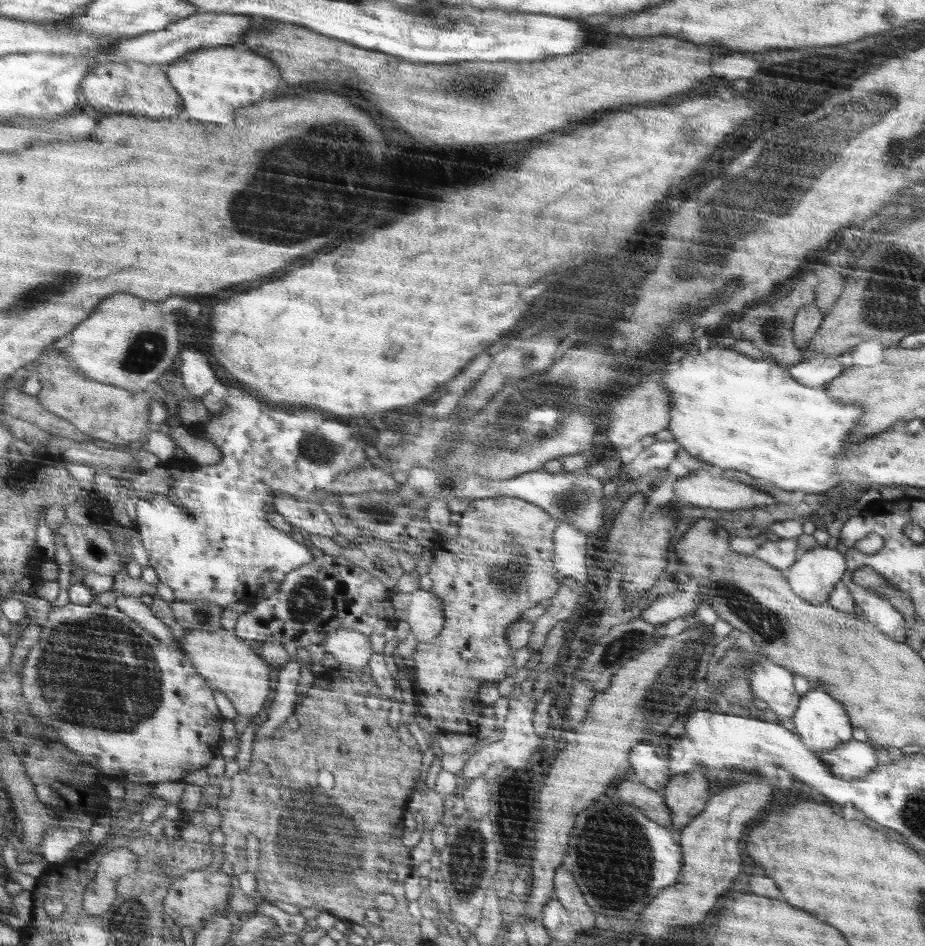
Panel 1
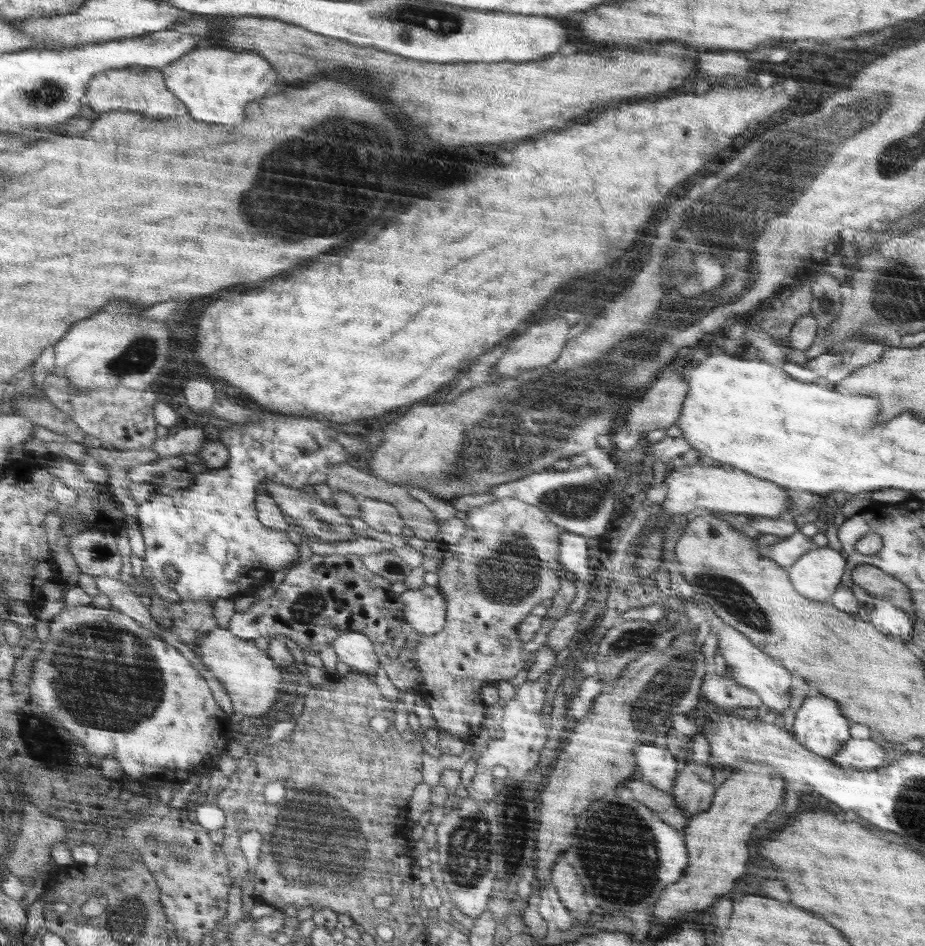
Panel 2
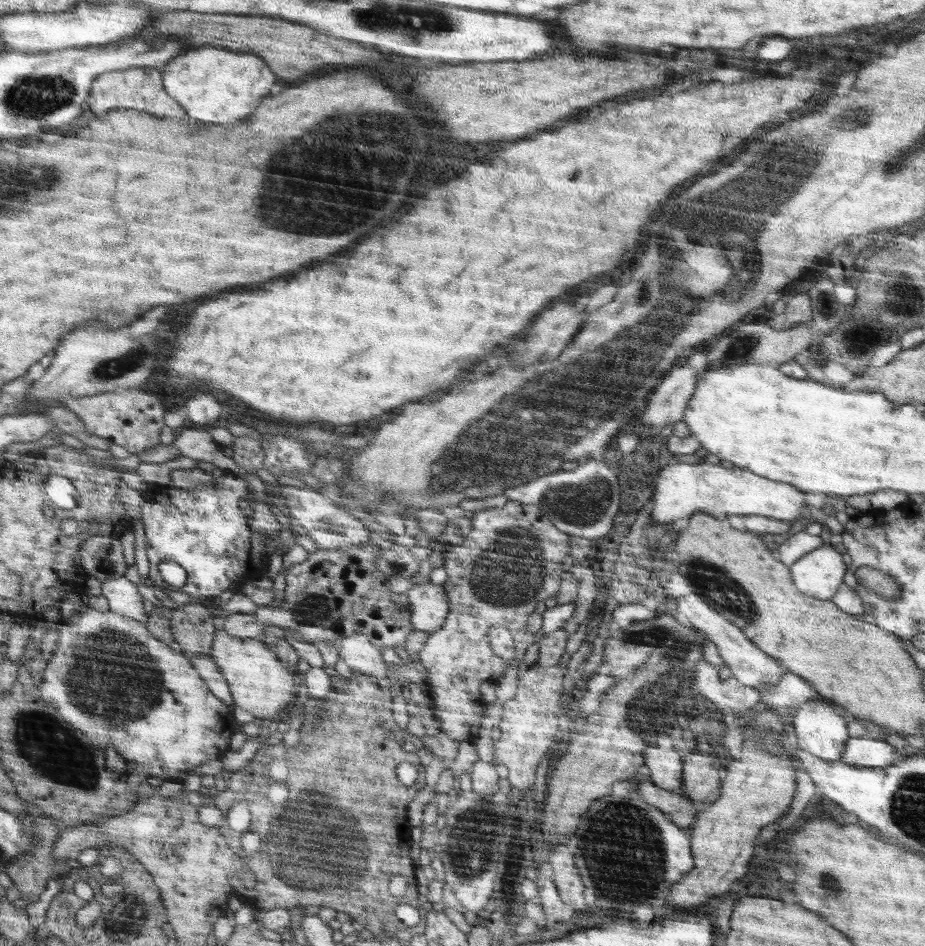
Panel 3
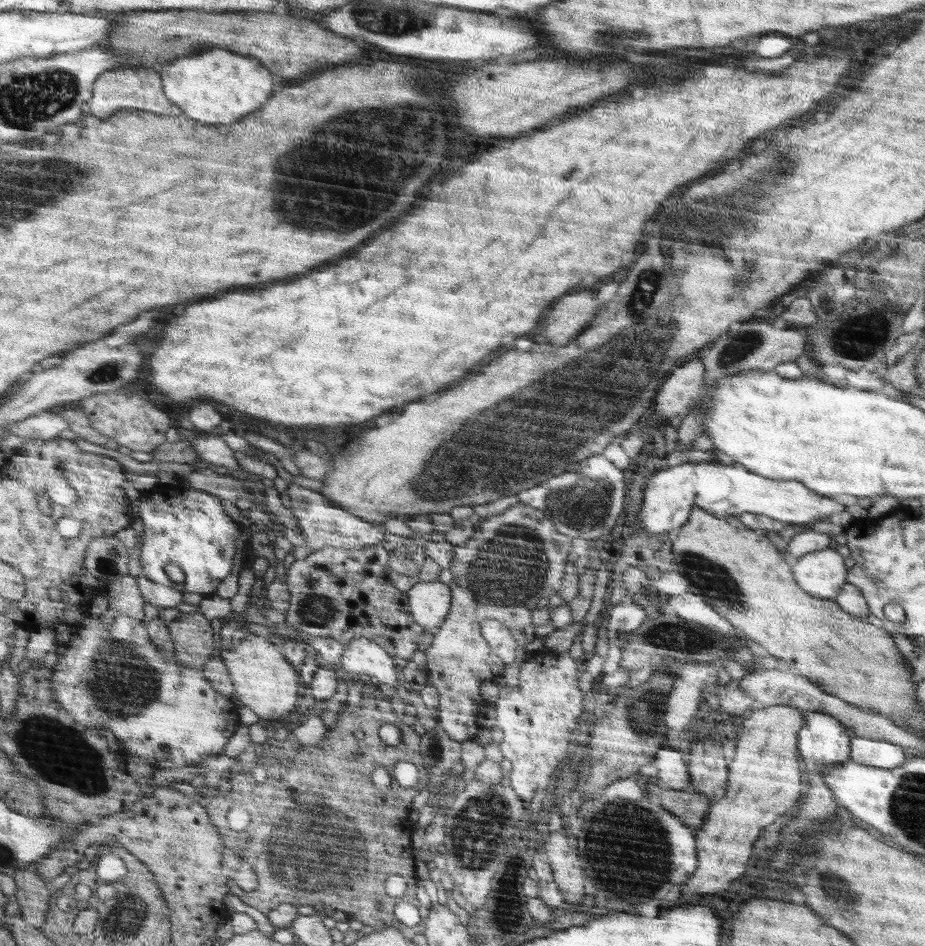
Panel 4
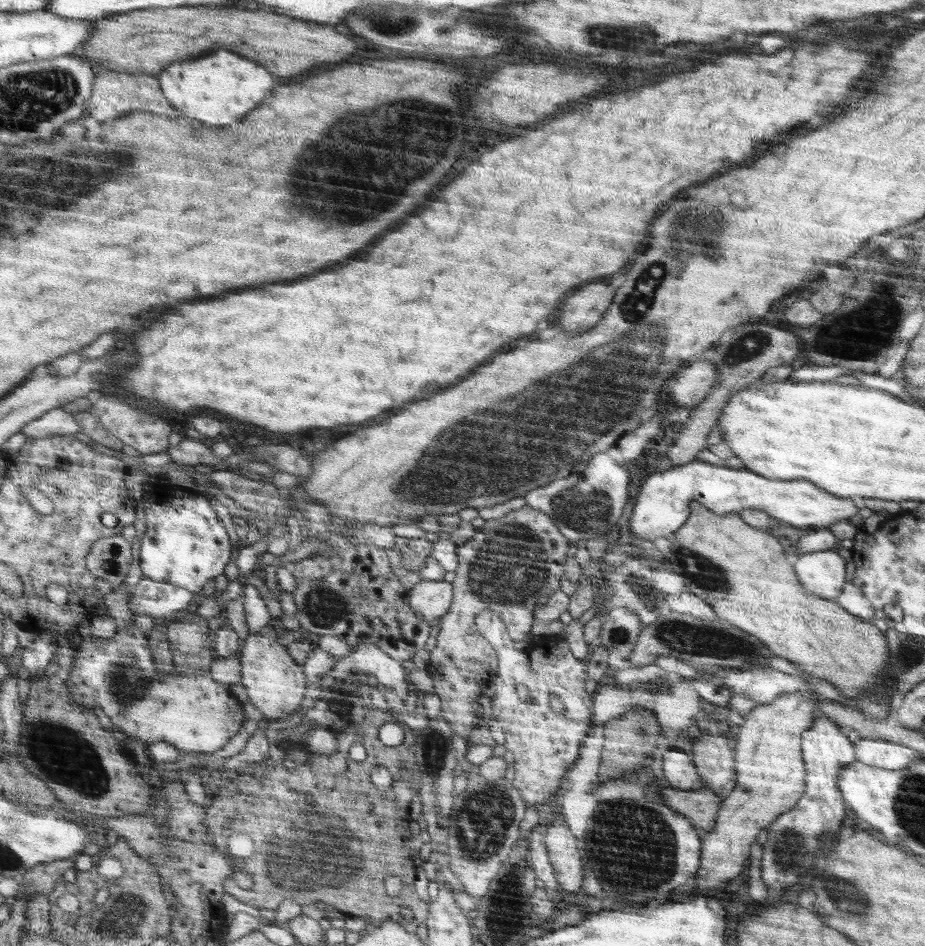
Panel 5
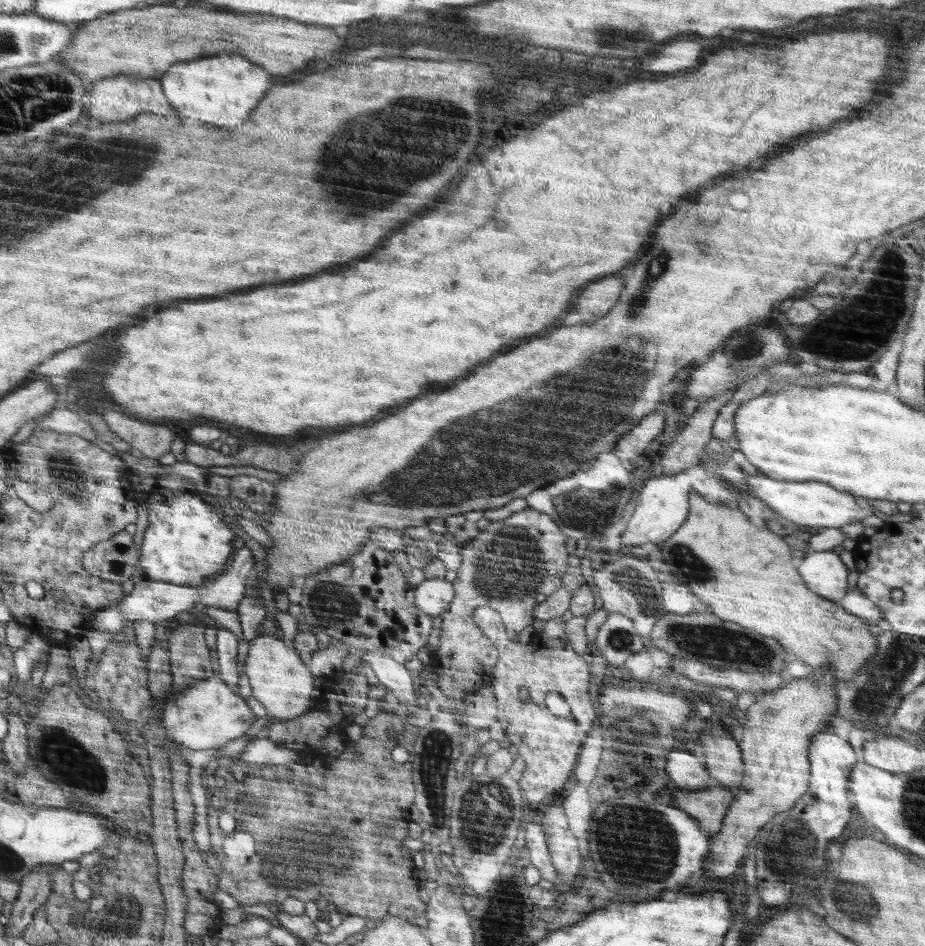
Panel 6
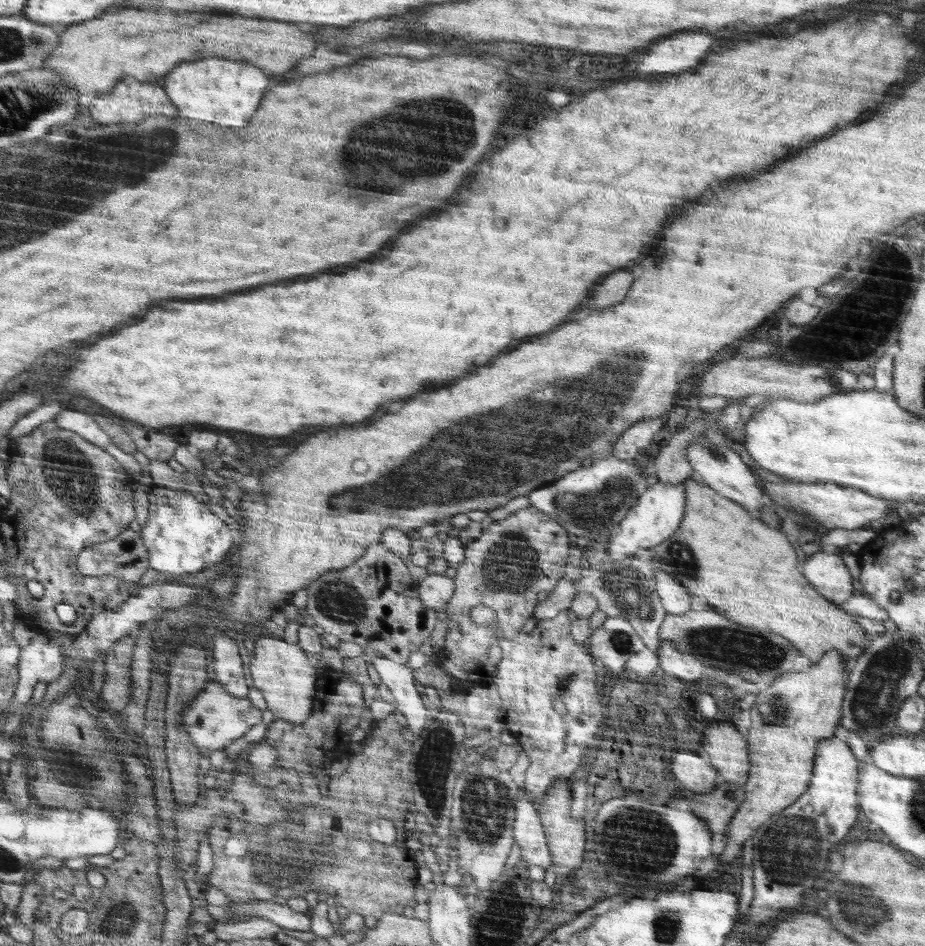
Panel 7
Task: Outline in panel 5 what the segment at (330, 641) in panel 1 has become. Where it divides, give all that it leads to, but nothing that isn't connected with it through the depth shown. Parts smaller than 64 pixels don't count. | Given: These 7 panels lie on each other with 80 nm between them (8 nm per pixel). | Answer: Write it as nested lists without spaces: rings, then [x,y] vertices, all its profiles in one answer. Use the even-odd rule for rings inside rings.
[[[375,644],[356,645],[350,654],[339,658],[330,671],[332,676],[338,678],[355,673],[372,674],[380,684],[394,691],[403,700],[413,693],[406,668]]]

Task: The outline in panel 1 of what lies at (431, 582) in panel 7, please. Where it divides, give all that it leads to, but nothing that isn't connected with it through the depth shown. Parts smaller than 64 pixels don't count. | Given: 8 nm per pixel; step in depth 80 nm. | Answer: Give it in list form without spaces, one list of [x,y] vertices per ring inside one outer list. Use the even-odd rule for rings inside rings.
[[[404,590],[394,597],[395,615],[410,625],[419,642],[432,642],[443,629],[445,616],[441,600],[430,590]]]

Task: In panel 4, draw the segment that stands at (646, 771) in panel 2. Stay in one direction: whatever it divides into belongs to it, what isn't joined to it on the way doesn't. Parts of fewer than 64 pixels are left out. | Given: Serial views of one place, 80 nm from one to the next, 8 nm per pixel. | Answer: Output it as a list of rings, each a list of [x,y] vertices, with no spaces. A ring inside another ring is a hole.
[[[662,748],[656,752],[653,774],[658,777],[658,786],[664,790],[685,791],[691,789],[687,758],[674,748]],[[662,752],[662,758],[658,758]]]

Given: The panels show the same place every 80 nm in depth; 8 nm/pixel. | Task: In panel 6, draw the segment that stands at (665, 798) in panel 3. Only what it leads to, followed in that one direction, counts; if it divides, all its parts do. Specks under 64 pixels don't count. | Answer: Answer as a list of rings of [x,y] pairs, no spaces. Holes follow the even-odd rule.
[[[726,786],[702,791],[680,790],[672,794],[672,806],[691,815],[706,833],[715,836],[723,829],[723,818],[730,809],[736,792]]]

